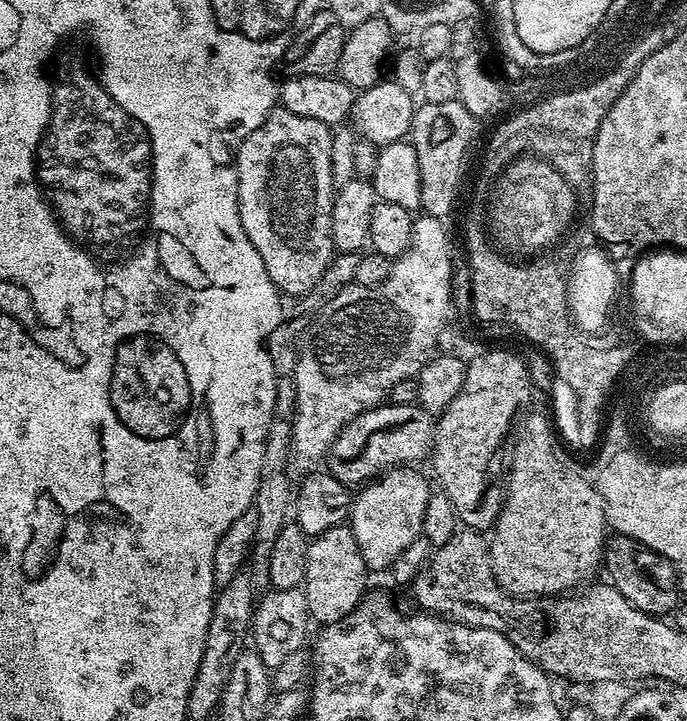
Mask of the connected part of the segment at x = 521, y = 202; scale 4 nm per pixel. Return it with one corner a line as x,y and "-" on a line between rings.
525,154
512,161
495,181
490,192
492,198
492,218
490,214
490,228
496,231
496,236
501,249
509,248
512,252
532,252
539,253
539,248
544,248
547,244
552,244
568,228
568,223
572,220
572,215
578,209
578,197
568,183
562,178
562,174
553,164
547,160
537,158
532,154

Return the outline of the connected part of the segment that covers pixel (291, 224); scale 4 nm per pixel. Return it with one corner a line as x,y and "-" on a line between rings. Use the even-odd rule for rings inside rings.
277,106
236,149
240,221
285,297
310,291
334,257
330,230
334,195
330,178
332,133
329,125

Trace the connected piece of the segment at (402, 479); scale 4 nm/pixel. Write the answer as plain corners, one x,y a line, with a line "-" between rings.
412,466
389,468
379,478
368,481
353,495
350,527
354,542
373,573
391,569
392,564
424,531
424,515
430,485
429,477

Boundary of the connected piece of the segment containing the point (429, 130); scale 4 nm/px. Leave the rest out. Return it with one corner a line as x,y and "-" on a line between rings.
459,99
450,102
421,103
412,113
410,143
418,154
418,174
422,178
420,208
427,215
448,218
460,192
460,179
464,176
464,159
476,132
477,117
460,104

